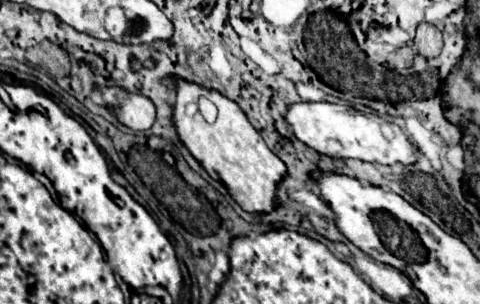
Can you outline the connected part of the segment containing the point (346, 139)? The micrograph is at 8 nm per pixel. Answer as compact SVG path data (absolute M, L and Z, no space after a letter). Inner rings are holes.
M292 103L284 113L286 125L292 127L296 139L332 159L360 159L382 165L410 165L416 161L416 147L400 131L398 125L384 121L376 113L360 113L350 105L334 103Z

